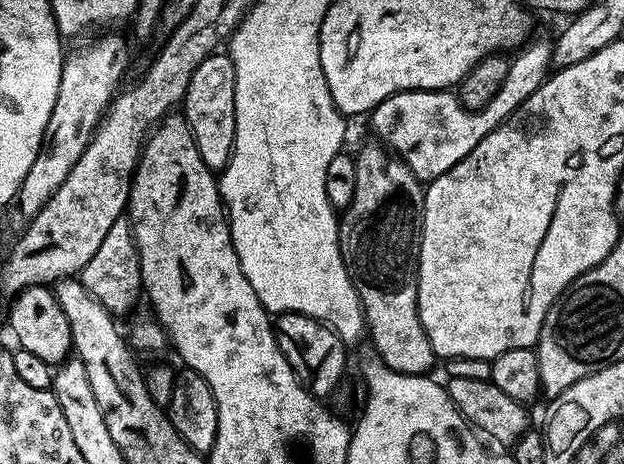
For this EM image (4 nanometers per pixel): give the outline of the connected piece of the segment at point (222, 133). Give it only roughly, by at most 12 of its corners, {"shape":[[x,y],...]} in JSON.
{"shape":[[230,54],[205,57],[181,104],[209,170],[235,148]]}

